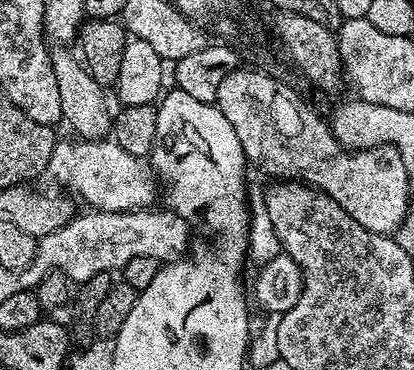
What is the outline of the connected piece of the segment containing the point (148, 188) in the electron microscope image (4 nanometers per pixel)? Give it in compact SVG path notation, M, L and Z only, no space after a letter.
M113 139L69 140L57 140L54 152L48 162L47 176L51 176L60 185L59 188L65 189L77 198L79 198L78 196L82 197L88 203L87 206L95 210L112 212L139 211L151 208L155 204L153 201L156 195L158 197L155 174L139 156L126 153Z

